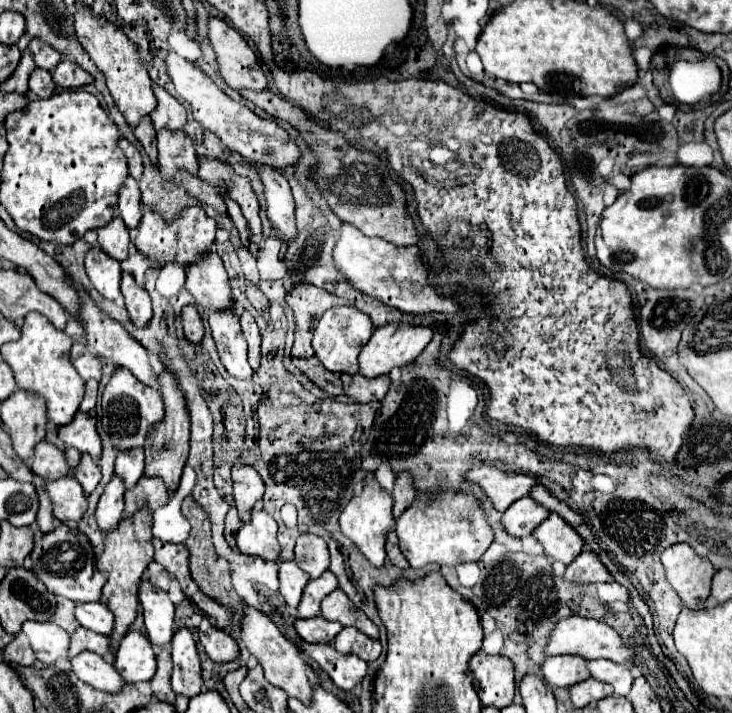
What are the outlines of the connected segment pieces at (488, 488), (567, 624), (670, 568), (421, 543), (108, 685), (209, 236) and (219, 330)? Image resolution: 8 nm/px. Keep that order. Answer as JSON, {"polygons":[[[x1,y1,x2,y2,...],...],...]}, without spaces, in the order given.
{"polygons":[[[490,464,474,466,468,472,468,480,478,482,486,496,492,500,494,508,504,512,510,504,530,494,530,490,538,484,536,478,518,474,518,472,502,472]],[[582,616,564,618,554,626,554,632,550,634,550,642,546,646,546,656,556,656,556,654,580,654,582,658,588,658,588,660,608,658,618,664,630,664,630,668,634,666,634,654,630,652,626,642,620,638,620,634,612,626,600,620,582,618]],[[680,542,670,546,662,554,662,564,666,568,666,578,688,608,704,608,710,596,712,578,716,574,710,560,696,554,692,546]],[[442,490,434,498,428,498,426,494,416,496,404,514,396,518,396,534,400,538,400,550,412,568,424,568,432,562,446,566,476,562,482,558,494,538,478,498,472,492,450,490]],[[82,652,76,658,72,658,70,662,72,662,72,672,86,684,94,686,96,690,102,690,108,694,118,694,124,686,124,680,116,672,116,668,110,662,106,662,104,658,100,658,98,654]],[[186,206,184,210,178,212,178,216,174,220,164,220,158,212,148,208,142,216,138,230,140,230,140,234,134,240,136,248,140,252,144,252,152,264,164,264,164,262,176,260,176,262,188,266,188,264,200,260,200,256,212,248,214,236,216,236,216,222,214,222,214,218,210,218,204,212,202,206]],[[232,306,224,312,210,312,210,328,226,370,236,378,250,378,252,368,246,356,248,344,242,336,236,308]]]}

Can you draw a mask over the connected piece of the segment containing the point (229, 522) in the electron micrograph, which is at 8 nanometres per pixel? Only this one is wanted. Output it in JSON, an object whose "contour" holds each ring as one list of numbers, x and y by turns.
{"contour":[[230,504,230,510,226,514,226,540,228,540,230,548,236,548,236,532,240,530,240,526,242,526,242,522,236,514,236,508,234,508,234,504]]}

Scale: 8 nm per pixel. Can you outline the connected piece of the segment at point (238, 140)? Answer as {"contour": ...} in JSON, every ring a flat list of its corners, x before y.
{"contour":[[170,52,166,62,168,62,168,76,174,82,178,96,182,96,190,104,190,108,194,112,194,118,206,130,214,132,224,142,224,146,242,154,244,160,266,164,266,166,272,166,276,170,284,170,288,166,298,164,300,148,296,146,294,140,290,140,288,132,282,126,278,126,274,120,260,118,248,106,244,106,244,104,232,100,230,96,226,96,196,64,188,62,186,58,178,56,176,52]]}

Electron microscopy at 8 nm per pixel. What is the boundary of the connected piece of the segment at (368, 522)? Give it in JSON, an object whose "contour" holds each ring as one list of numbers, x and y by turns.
{"contour":[[372,480,368,484,364,484,360,496,354,496,340,514,342,534,348,536,374,566,384,566,384,562,386,562,384,544,386,544,388,532,394,530,392,506,394,506,394,498,390,496,390,492,386,492,376,480]]}

